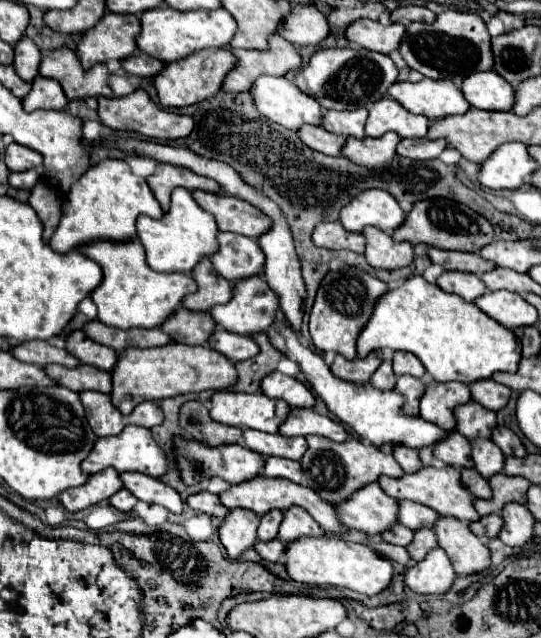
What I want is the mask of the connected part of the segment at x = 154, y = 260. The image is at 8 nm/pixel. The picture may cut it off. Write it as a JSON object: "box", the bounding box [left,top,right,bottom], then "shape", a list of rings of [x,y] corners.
{"box":[137,189,217,273],"shape":[[[173,189],[171,207],[161,219],[151,219],[147,215],[137,217],[137,237],[145,247],[147,265],[161,273],[189,273],[201,257],[209,257],[217,251],[217,233],[215,217],[203,211],[187,189]]]}

